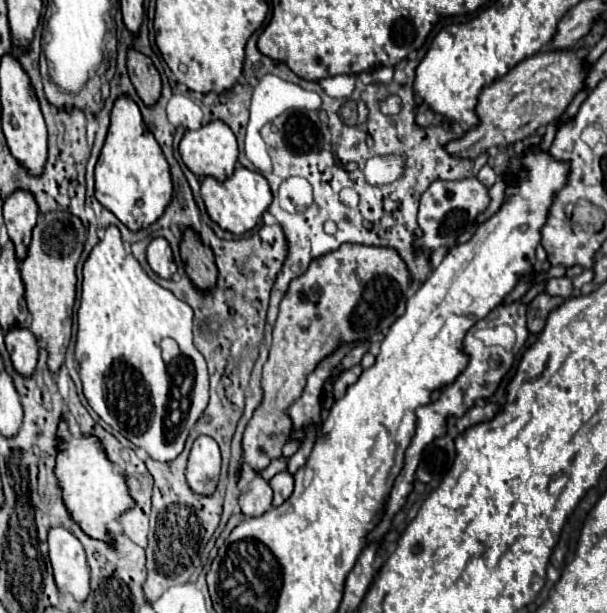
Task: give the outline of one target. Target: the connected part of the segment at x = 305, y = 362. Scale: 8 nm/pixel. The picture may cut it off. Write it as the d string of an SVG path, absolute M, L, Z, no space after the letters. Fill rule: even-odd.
M342 244L338 250L328 252L320 258L314 258L308 270L294 278L288 286L280 302L280 312L272 332L272 348L270 356L262 368L262 402L254 410L252 420L246 426L242 448L244 448L244 462L252 464L254 470L266 468L274 458L280 458L282 446L290 438L290 418L286 418L286 406L302 396L306 386L306 376L318 366L318 362L330 356L342 342L354 340L368 340L376 332L384 332L390 328L394 318L404 314L406 308L406 294L410 288L410 272L406 262L394 248L384 246L366 246L366 244Z

